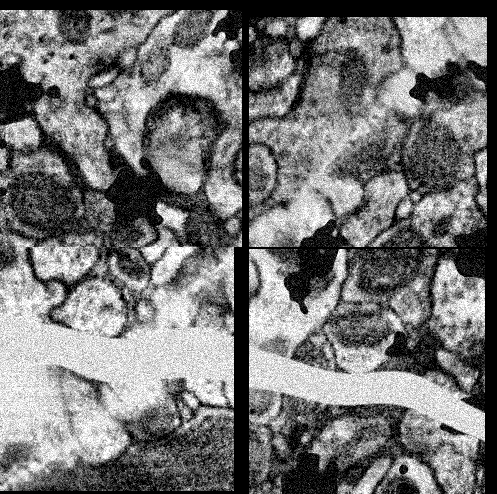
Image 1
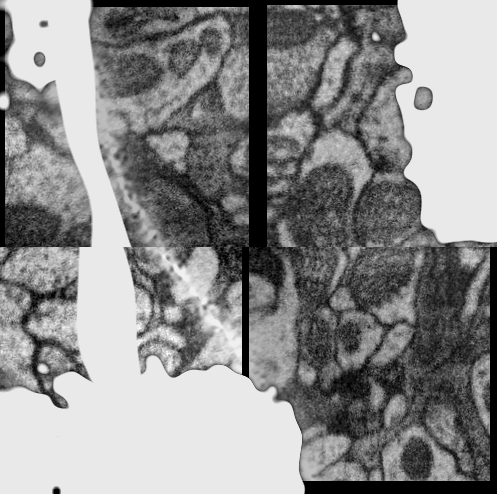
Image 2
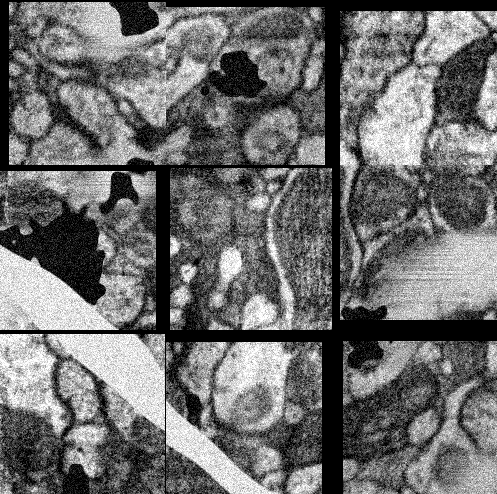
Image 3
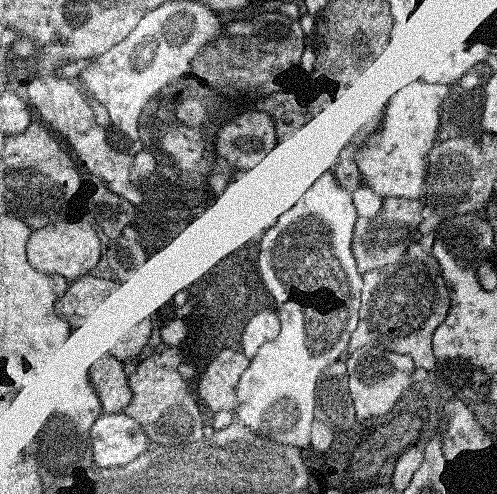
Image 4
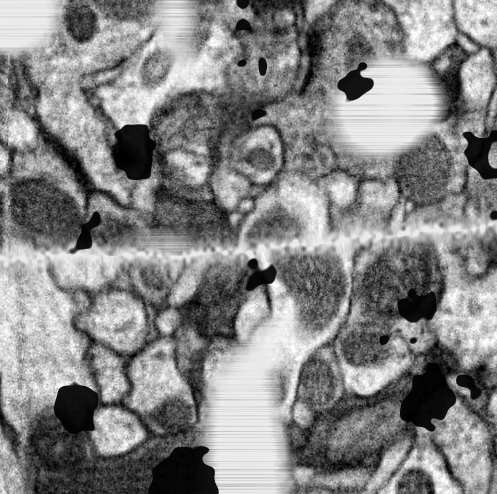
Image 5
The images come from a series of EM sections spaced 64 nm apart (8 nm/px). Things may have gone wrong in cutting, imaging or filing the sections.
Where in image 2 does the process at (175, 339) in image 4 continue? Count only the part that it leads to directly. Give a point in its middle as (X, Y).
(171, 314)

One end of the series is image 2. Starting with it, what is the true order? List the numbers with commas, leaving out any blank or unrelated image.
2, 3, 4, 5, 1

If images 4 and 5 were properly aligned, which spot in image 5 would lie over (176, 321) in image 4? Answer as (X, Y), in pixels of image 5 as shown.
(169, 308)

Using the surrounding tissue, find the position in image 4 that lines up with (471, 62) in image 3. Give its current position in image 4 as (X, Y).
(472, 84)

